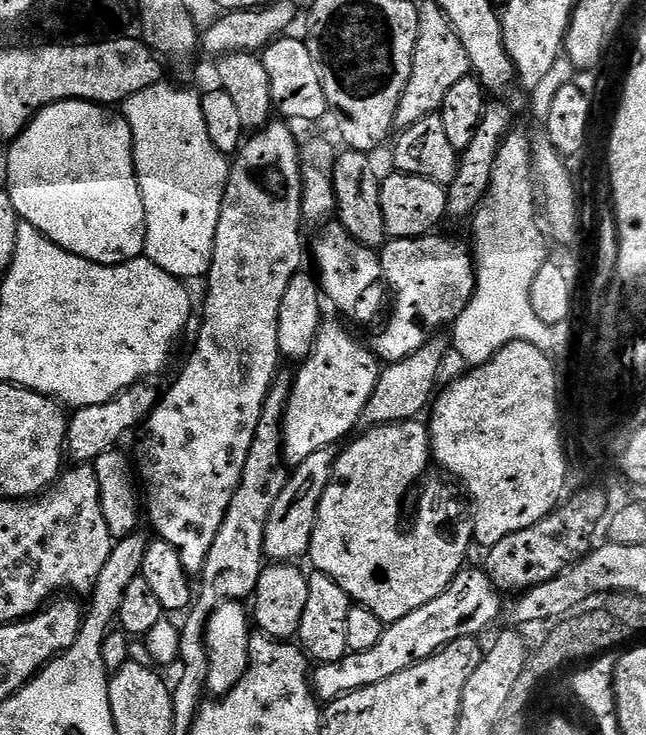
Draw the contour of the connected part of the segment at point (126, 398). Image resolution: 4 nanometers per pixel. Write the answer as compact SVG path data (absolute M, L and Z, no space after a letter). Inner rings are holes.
M148 386L128 388L105 404L75 409L68 422L67 455L76 462L95 462L102 454L113 451L131 428L139 429L158 403L158 392L144 387Z

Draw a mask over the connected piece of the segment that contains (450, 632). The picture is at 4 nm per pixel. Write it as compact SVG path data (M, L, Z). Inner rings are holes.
M470 568L461 570L434 602L426 602L426 606L418 606L414 614L406 614L406 618L398 618L398 622L387 625L382 638L378 638L370 650L349 652L338 662L316 664L310 672L310 683L317 701L327 706L354 690L386 682L386 678L402 674L402 670L430 658L448 644L467 636L479 637L480 632L486 631L500 616L502 593L492 585L483 570Z

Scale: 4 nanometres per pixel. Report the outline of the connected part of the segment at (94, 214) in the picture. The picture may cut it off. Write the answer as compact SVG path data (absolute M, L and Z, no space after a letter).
M63 100L43 108L28 123L27 128L11 141L8 152L8 184L6 191L14 202L14 210L18 210L23 223L34 226L50 242L54 242L62 250L75 256L86 258L95 264L125 264L131 260L139 260L144 256L144 243L148 227L146 226L146 210L142 206L142 194L136 181L136 163L132 153L132 131L119 111L108 106L88 104L84 100Z

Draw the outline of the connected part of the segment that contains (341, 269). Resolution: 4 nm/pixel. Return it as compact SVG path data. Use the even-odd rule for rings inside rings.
M338 222L329 223L326 227L314 248L316 264L320 270L318 283L327 301L329 299L342 312L350 312L357 308L364 294L383 279L379 253L359 244Z

